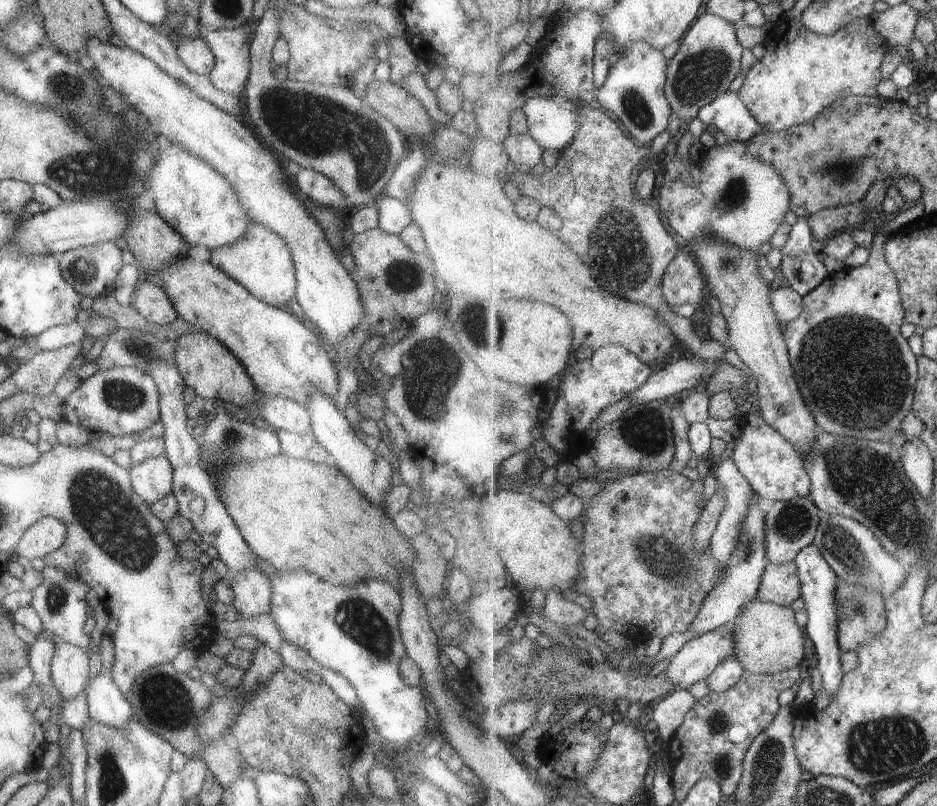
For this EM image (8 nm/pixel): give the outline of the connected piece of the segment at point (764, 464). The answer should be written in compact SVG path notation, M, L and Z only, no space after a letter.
M756 406L746 414L742 423L739 428L739 439L733 444L731 458L741 474L749 480L756 494L759 494L761 499L773 500L775 503L798 497L810 497L811 480L801 452L797 452L797 446L791 440L787 440L781 432L777 432L773 426L769 426Z

